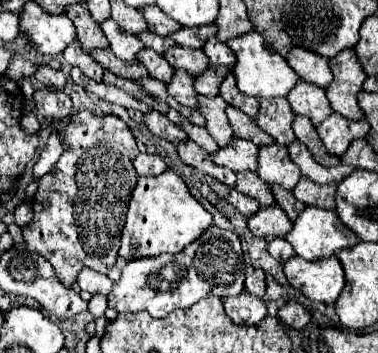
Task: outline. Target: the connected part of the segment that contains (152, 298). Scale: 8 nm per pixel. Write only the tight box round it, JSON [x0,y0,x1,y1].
[107,224,245,318]

